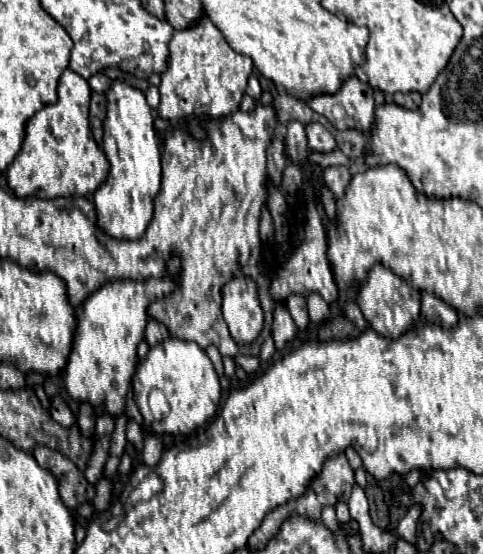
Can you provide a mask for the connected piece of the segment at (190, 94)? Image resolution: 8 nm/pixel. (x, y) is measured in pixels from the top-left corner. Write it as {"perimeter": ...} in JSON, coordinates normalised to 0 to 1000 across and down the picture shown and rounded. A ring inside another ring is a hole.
{"perimeter":[[[418,31],[398,52],[364,56],[348,88],[348,121],[331,135],[327,211],[352,226],[385,218],[381,233],[402,251],[427,251],[422,218],[460,215],[464,208],[497,197],[497,182],[522,132],[522,106],[489,96],[431,31]]]}

